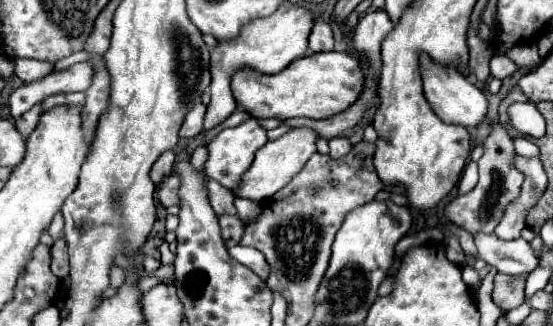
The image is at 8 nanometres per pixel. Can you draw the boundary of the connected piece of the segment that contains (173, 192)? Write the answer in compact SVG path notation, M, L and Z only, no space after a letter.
M171 174L169 178L165 178L165 182L161 182L159 200L163 202L165 208L179 204L179 188L181 188L181 178L177 174Z

